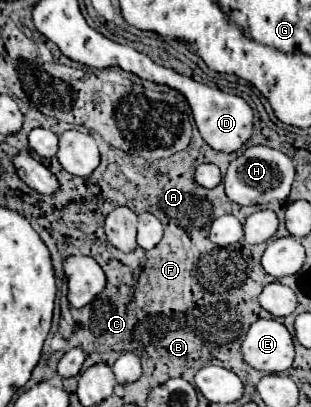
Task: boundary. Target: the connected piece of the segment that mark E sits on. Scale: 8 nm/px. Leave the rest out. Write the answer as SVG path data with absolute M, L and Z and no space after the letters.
M258 319L242 343L244 361L264 373L282 373L292 367L294 343L288 329L276 319Z

